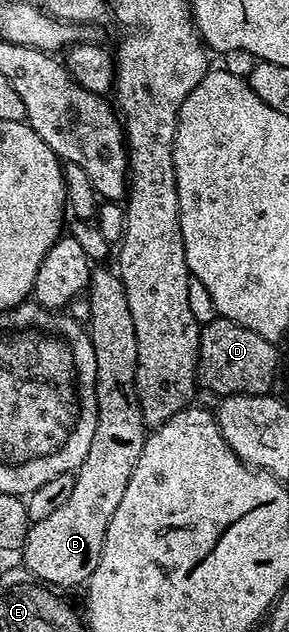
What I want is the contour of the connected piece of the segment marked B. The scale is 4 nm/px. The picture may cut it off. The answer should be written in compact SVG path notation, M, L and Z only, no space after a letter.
M94 268L90 272L90 322L88 329L92 340L92 352L96 352L96 436L92 436L92 448L88 448L88 456L84 456L84 464L74 474L72 492L65 504L60 504L52 516L44 516L44 520L33 523L27 532L26 542L20 551L21 561L27 570L34 573L39 582L47 583L55 588L70 588L89 583L96 564L100 564L100 556L104 548L104 536L108 532L108 524L112 524L112 516L120 505L124 492L128 489L128 480L132 480L132 468L136 468L136 460L140 460L140 452L146 443L148 427L138 399L136 388L136 364L138 363L138 345L136 344L136 324L132 320L132 308L128 308L128 296L121 278L113 269Z

